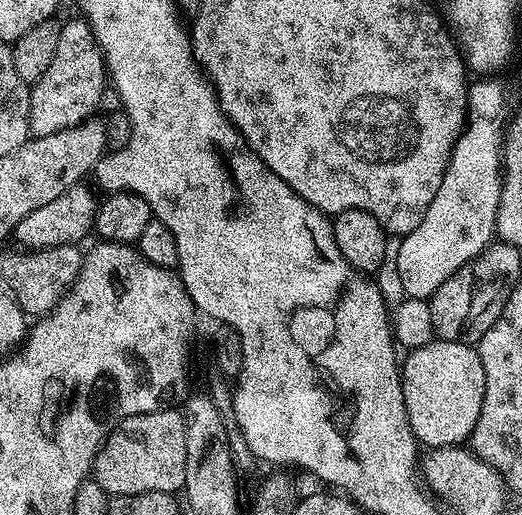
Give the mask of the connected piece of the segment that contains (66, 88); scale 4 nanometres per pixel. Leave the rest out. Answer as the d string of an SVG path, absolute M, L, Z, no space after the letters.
M84 18L77 19L62 24L60 42L56 42L56 54L52 54L48 70L44 70L44 74L30 89L30 130L34 136L56 134L68 126L76 126L81 120L87 119L93 113L90 111L102 100L102 87L107 87L108 73L106 62L102 59L102 50L96 42L89 22Z

